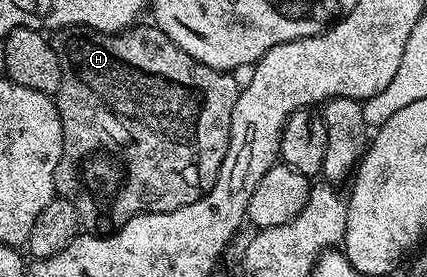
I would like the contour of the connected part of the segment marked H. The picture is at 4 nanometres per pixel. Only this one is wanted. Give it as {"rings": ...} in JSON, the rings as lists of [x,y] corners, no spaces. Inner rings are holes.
{"rings":[[[135,24],[129,30],[121,32],[103,32],[89,28],[63,28],[49,35],[50,47],[56,52],[56,60],[60,60],[62,83],[56,95],[58,115],[62,121],[62,162],[56,164],[54,188],[57,197],[68,200],[72,208],[76,208],[79,227],[83,231],[99,236],[114,233],[121,223],[132,220],[138,214],[163,214],[172,212],[181,206],[196,204],[214,187],[220,168],[224,164],[224,156],[230,143],[230,125],[232,112],[236,108],[239,88],[230,72],[213,70],[210,66],[200,64],[192,56],[184,53],[157,25],[142,26]]]}

